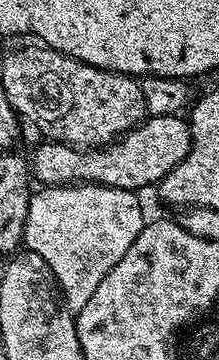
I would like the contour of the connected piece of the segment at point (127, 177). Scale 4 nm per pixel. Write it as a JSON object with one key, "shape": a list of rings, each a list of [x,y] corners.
{"shape":[[[182,115],[147,116],[141,124],[136,124],[118,140],[102,148],[78,148],[75,145],[55,144],[47,139],[41,143],[43,145],[34,153],[34,161],[32,157],[32,177],[39,186],[73,186],[75,183],[89,183],[143,191],[142,189],[148,188],[149,185],[157,186],[186,158],[190,150],[190,126],[187,118]]]}

